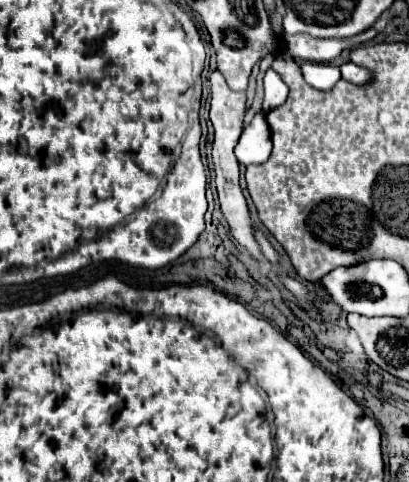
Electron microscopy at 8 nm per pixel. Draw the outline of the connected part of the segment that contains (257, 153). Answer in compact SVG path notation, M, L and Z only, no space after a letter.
M261 109L259 113L255 113L251 123L243 127L243 133L235 147L235 155L243 165L265 163L271 155L273 145L265 115L267 113Z

